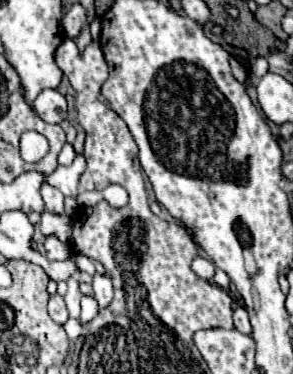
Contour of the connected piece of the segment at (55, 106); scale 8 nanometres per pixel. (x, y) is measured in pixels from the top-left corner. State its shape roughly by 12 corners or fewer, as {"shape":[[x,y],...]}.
{"shape":[[43,90],[33,108],[49,124],[67,116],[67,100]]}

